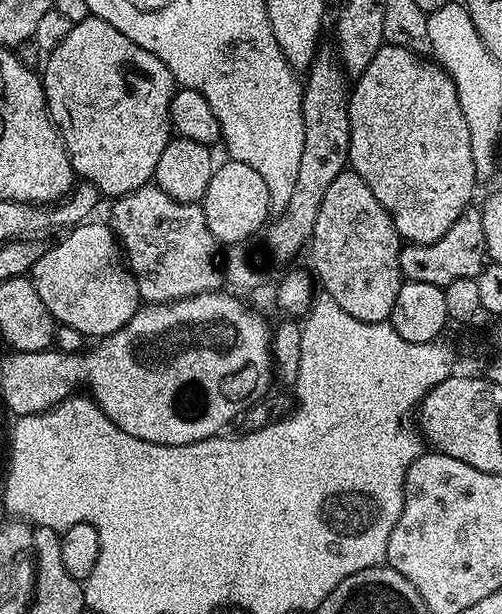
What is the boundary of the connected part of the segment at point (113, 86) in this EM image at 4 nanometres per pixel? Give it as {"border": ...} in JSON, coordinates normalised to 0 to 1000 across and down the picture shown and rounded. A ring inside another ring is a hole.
{"border":[[[175,26],[135,50],[108,75],[86,116],[98,189],[129,233],[147,282],[167,298],[189,301],[203,321],[251,319],[303,295],[317,256],[337,236],[337,168],[349,148],[345,122],[309,88],[285,81],[285,75],[269,75],[253,55],[237,55],[221,36],[205,36],[193,26]]]}

